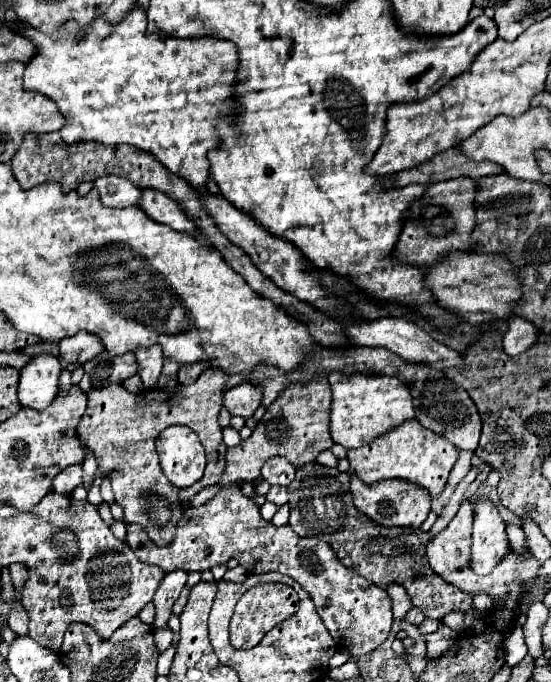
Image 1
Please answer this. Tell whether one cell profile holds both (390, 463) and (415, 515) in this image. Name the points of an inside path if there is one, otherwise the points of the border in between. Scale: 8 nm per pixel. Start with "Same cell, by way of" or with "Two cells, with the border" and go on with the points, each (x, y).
Two cells, with the border (354, 476), (358, 476), (365, 484), (379, 483), (381, 480), (386, 479), (410, 480), (412, 483), (426, 488), (432, 497)

